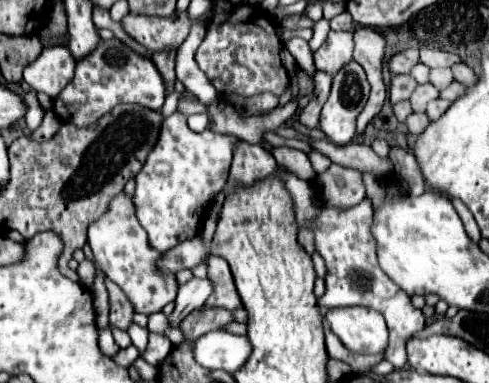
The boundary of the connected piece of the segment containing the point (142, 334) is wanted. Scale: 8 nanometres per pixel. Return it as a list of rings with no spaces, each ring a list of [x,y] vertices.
[[[132,323],[130,329],[128,329],[128,334],[131,338],[132,344],[135,345],[142,356],[148,343],[149,330],[148,328],[143,328],[135,323]]]

